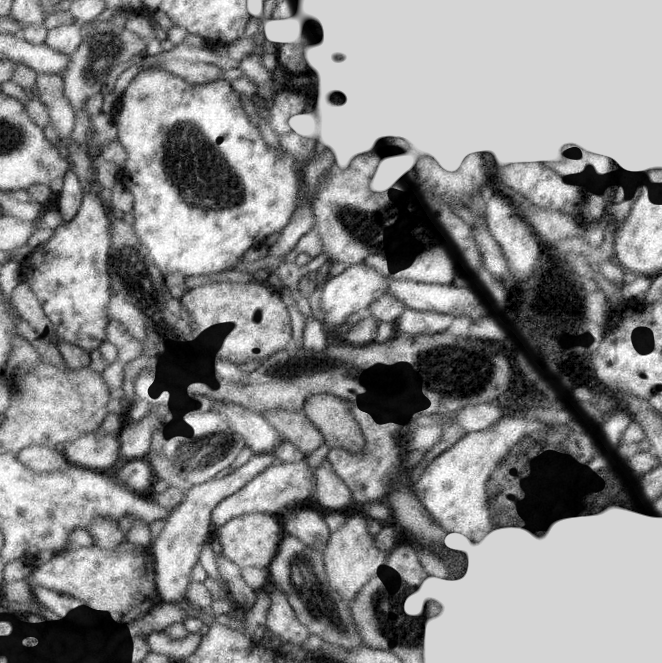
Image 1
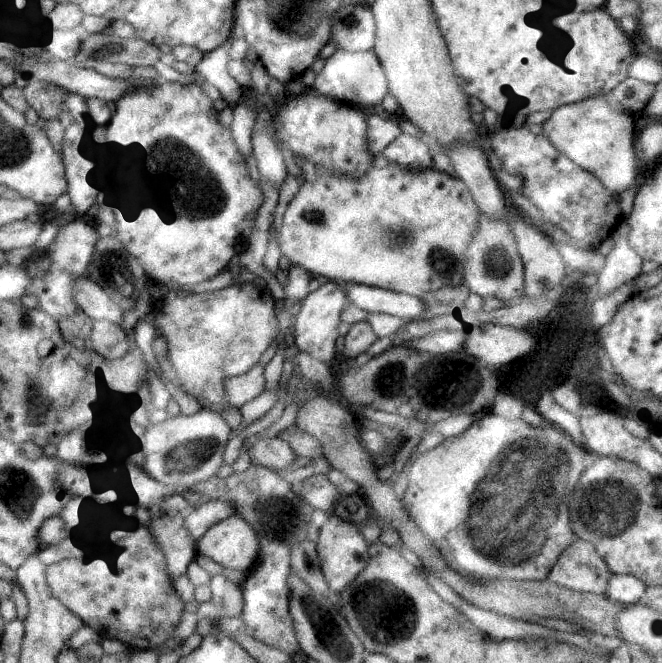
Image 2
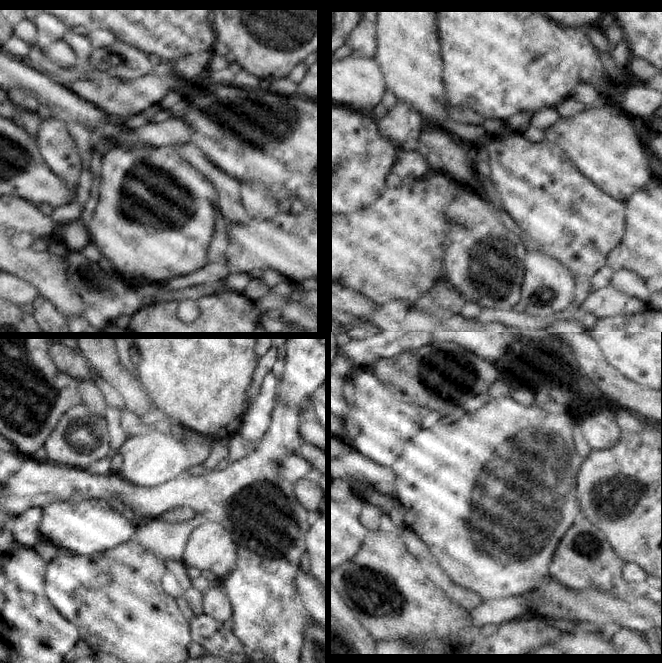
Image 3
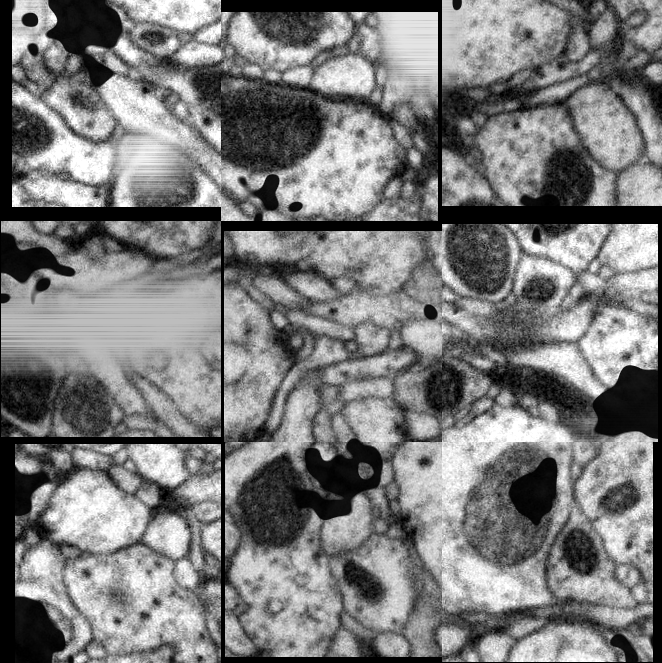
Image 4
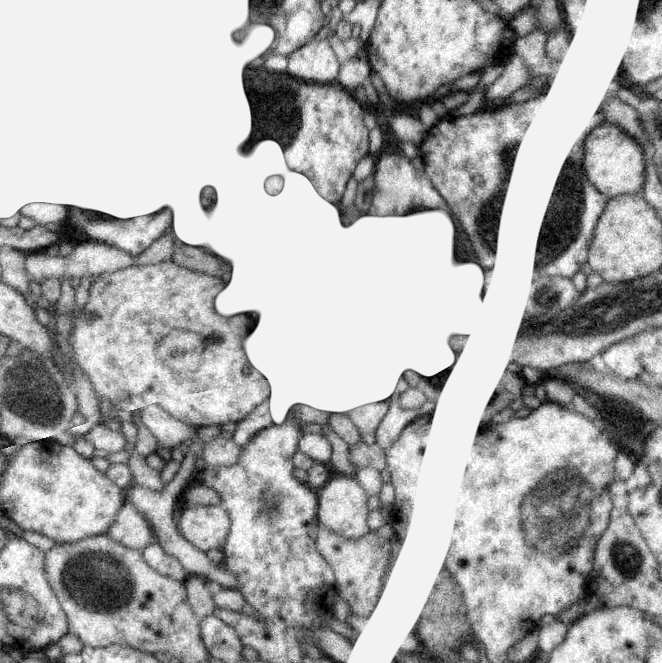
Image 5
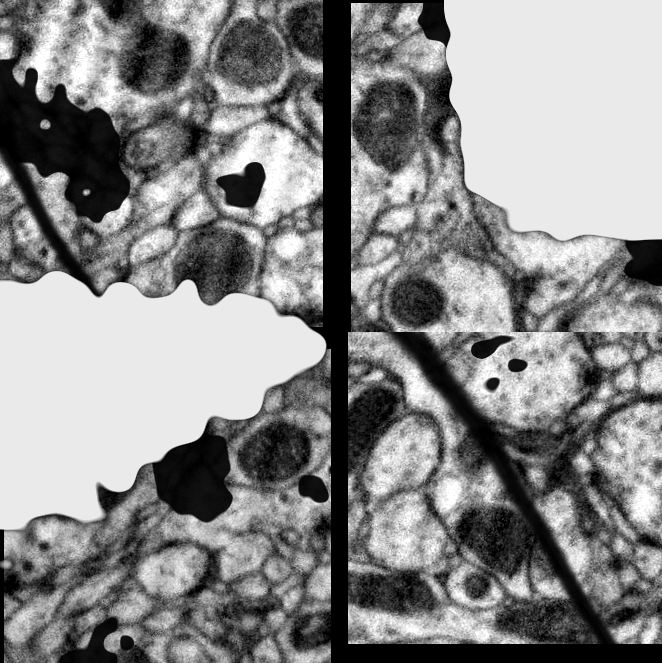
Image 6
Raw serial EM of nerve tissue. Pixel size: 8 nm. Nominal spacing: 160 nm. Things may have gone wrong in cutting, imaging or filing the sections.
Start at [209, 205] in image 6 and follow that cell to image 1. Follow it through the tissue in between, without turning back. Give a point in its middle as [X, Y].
[287, 485]

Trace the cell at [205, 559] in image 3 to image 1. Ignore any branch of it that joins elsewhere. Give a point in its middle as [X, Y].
[251, 541]

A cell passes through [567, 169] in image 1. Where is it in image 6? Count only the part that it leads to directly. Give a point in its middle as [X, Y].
[404, 457]

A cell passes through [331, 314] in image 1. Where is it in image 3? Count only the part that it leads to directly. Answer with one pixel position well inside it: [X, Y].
[260, 510]

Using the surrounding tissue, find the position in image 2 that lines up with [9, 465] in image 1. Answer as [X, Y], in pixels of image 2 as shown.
[5, 467]

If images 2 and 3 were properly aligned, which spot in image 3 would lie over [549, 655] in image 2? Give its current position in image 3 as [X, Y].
[548, 645]

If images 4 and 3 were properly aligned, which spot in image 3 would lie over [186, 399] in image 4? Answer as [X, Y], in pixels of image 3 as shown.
[178, 412]

